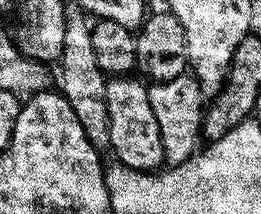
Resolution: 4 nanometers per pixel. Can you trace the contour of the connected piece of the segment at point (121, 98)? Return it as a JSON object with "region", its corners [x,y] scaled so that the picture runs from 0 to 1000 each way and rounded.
{"region":[[[483,346],[410,369],[418,692],[448,724],[437,729],[444,762],[502,776],[502,794],[598,804],[632,766],[625,645],[609,645],[609,570],[594,570],[594,514],[579,514],[567,407],[510,364]]]}

